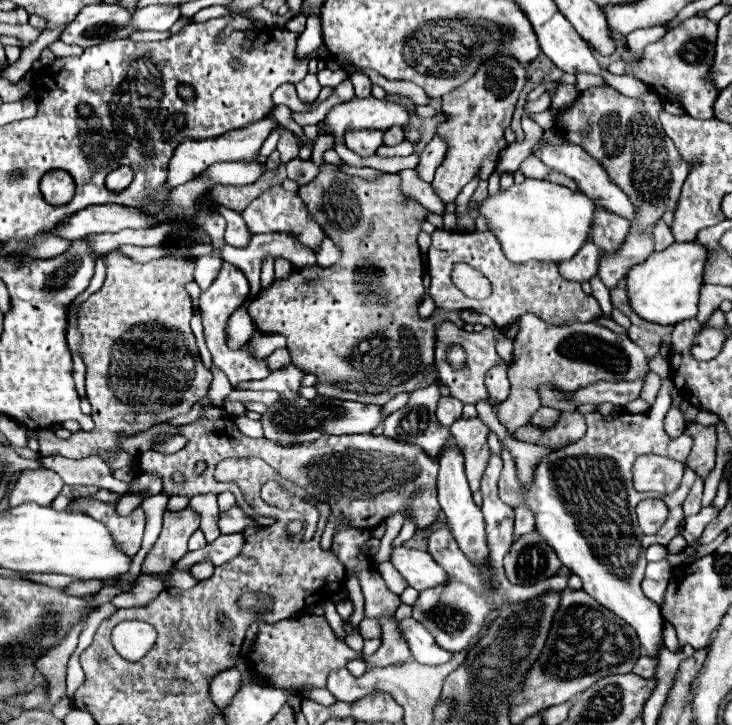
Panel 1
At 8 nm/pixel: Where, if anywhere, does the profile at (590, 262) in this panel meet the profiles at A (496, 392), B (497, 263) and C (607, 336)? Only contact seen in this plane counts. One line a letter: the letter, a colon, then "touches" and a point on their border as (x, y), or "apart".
A: apart
B: touches (564, 277)
C: apart

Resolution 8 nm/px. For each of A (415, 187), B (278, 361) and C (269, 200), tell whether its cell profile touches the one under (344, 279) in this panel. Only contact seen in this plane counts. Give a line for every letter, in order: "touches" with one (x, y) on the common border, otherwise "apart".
A: touches (410, 197)
B: touches (289, 353)
C: touches (310, 215)

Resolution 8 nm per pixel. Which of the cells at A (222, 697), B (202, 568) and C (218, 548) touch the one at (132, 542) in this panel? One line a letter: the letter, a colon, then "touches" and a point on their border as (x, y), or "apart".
A: apart
B: apart
C: apart

